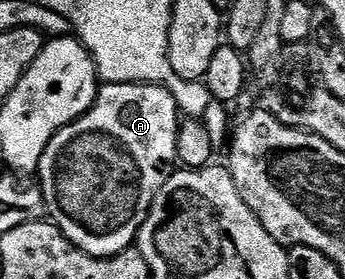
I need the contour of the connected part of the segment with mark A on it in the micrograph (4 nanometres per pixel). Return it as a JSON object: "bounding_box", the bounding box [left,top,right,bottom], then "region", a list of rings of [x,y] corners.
{"bounding_box":[36,83,180,259],"region":[[[107,83],[99,86],[96,101],[81,117],[60,128],[48,141],[36,172],[49,222],[54,223],[79,251],[110,259],[135,246],[148,209],[168,178],[166,166],[177,160],[176,137],[180,110],[173,94],[153,83]]]}

